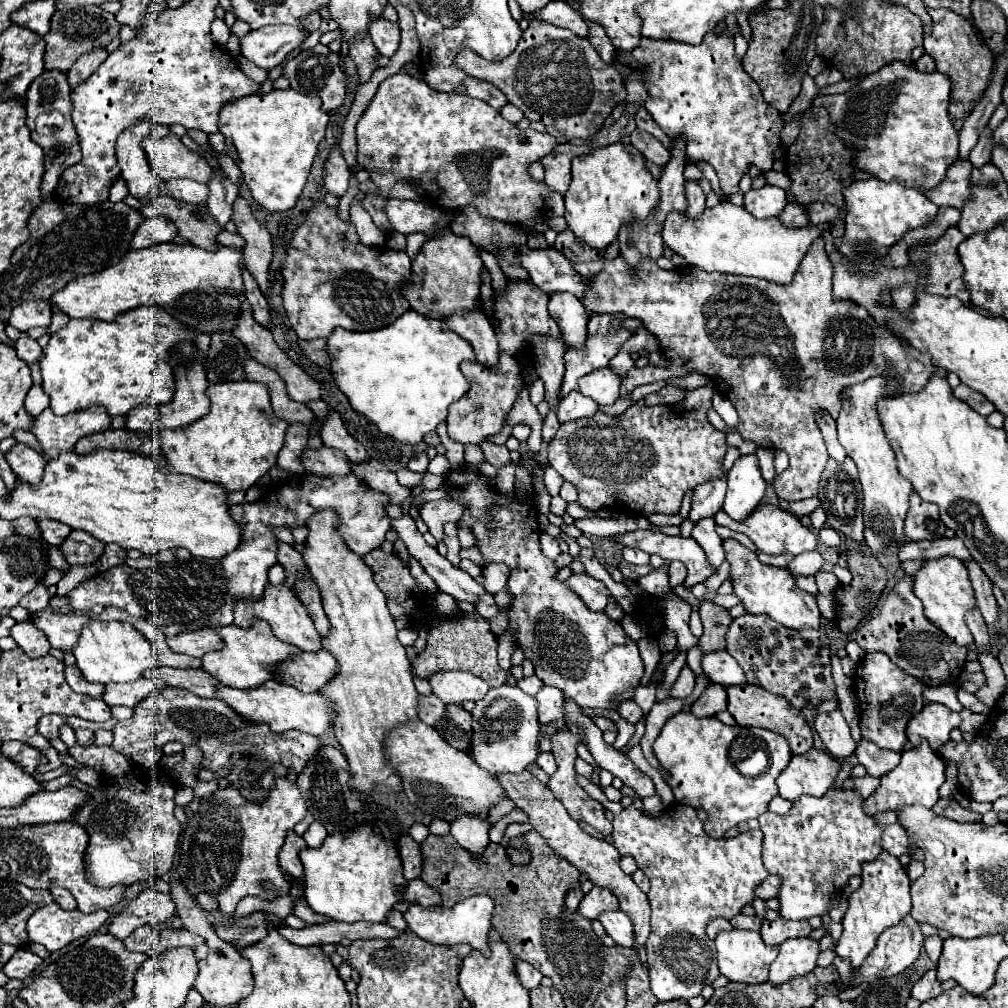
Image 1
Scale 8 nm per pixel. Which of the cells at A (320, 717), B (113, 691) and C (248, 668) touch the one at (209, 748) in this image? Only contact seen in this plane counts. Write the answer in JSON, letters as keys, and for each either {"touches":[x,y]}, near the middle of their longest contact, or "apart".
{"A":{"touches":[262,723]},"B":{"touches":[148,694]},"C":"apart"}

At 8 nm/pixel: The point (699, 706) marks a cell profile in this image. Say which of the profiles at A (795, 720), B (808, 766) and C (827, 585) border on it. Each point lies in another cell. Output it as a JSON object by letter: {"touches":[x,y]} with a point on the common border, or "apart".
{"A":{"touches":[726,698]},"B":"apart","C":"apart"}

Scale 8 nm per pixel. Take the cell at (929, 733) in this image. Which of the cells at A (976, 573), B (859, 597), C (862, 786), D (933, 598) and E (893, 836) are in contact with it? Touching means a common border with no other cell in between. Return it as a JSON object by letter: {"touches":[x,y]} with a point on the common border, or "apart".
{"A":"apart","B":"apart","C":"apart","D":"apart","E":"apart"}

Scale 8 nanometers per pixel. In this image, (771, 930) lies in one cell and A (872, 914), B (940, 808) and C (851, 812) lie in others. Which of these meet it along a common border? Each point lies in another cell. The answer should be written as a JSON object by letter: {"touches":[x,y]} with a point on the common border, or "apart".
{"A":"apart","B":"apart","C":{"touches":[793,920]}}

